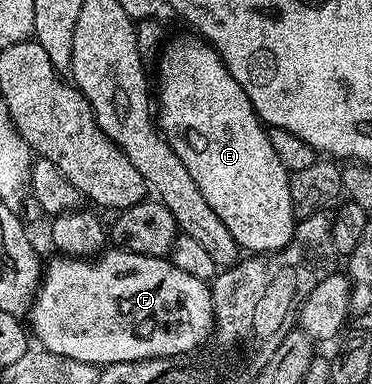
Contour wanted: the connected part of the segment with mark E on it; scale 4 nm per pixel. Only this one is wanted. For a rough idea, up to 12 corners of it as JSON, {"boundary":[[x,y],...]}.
{"boundary":[[161,47],[156,125],[243,251],[283,250],[291,171],[222,57]]}

